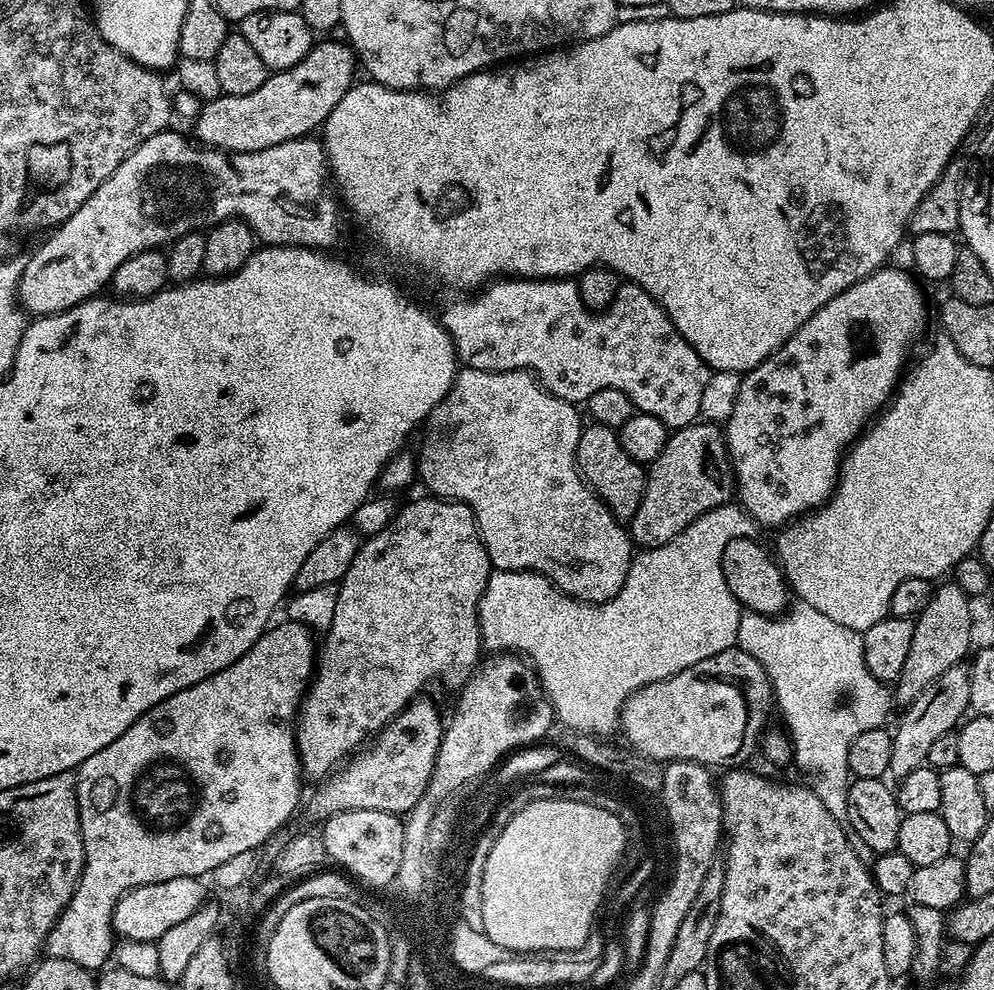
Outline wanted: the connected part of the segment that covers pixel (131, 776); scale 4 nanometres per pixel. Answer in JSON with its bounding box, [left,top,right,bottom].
[43,619,318,970]

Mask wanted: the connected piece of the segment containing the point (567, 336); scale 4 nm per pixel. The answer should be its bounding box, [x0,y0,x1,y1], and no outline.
[442,278,710,430]

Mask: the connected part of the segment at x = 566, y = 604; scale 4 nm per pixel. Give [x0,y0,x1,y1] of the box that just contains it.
[480,502,758,731]

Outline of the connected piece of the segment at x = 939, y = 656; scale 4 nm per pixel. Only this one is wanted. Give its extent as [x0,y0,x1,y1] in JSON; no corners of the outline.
[894,582,973,706]

